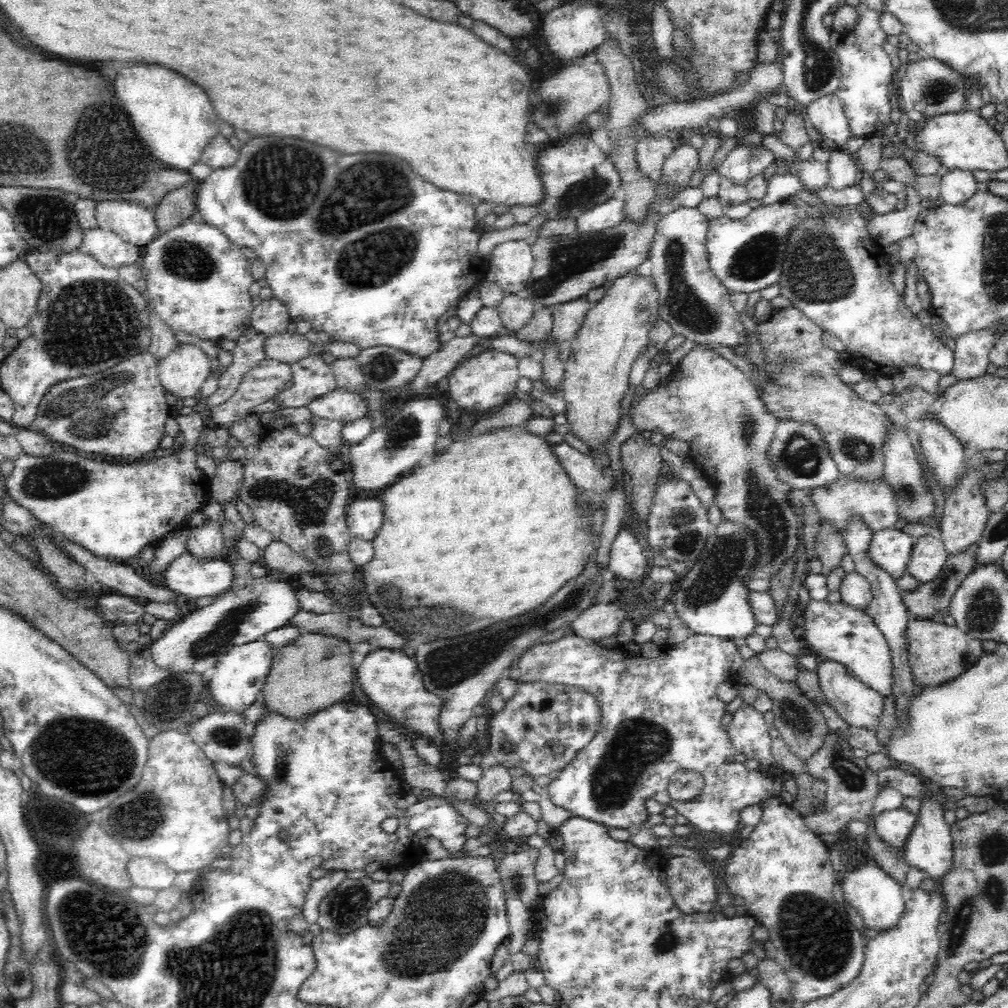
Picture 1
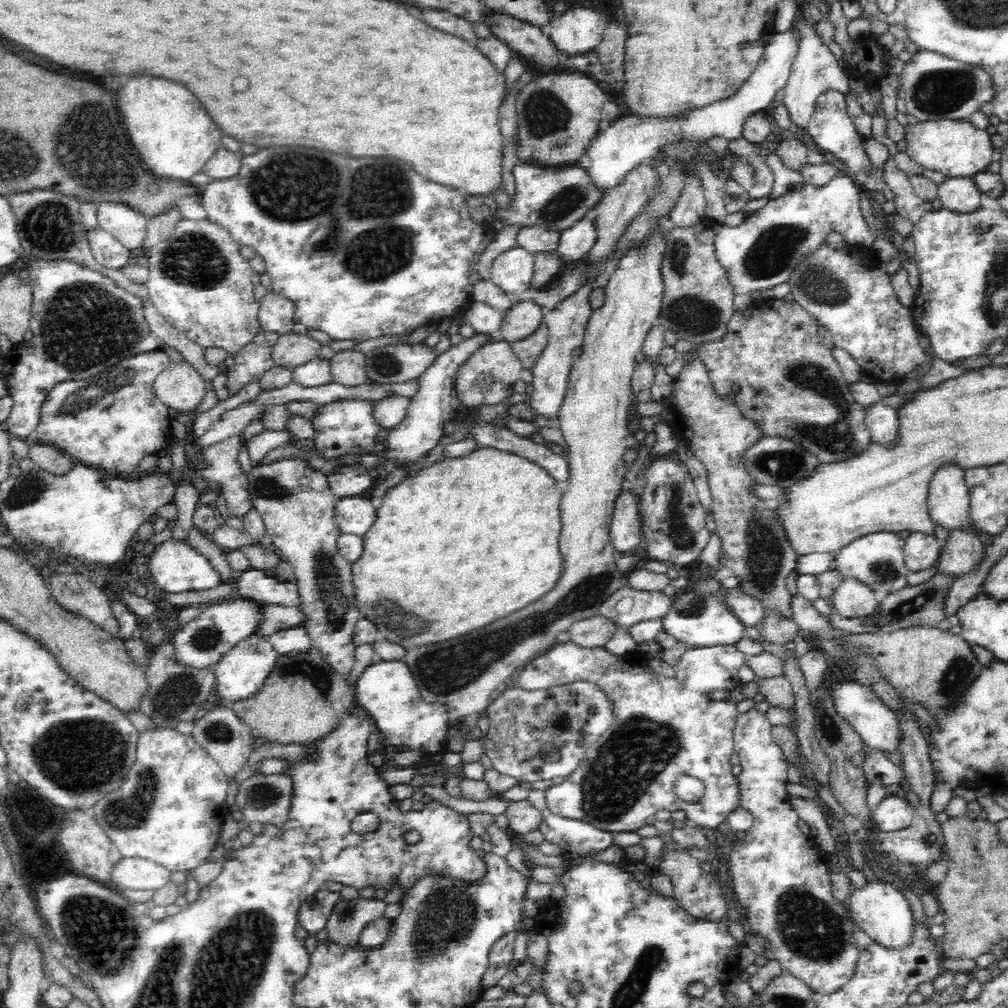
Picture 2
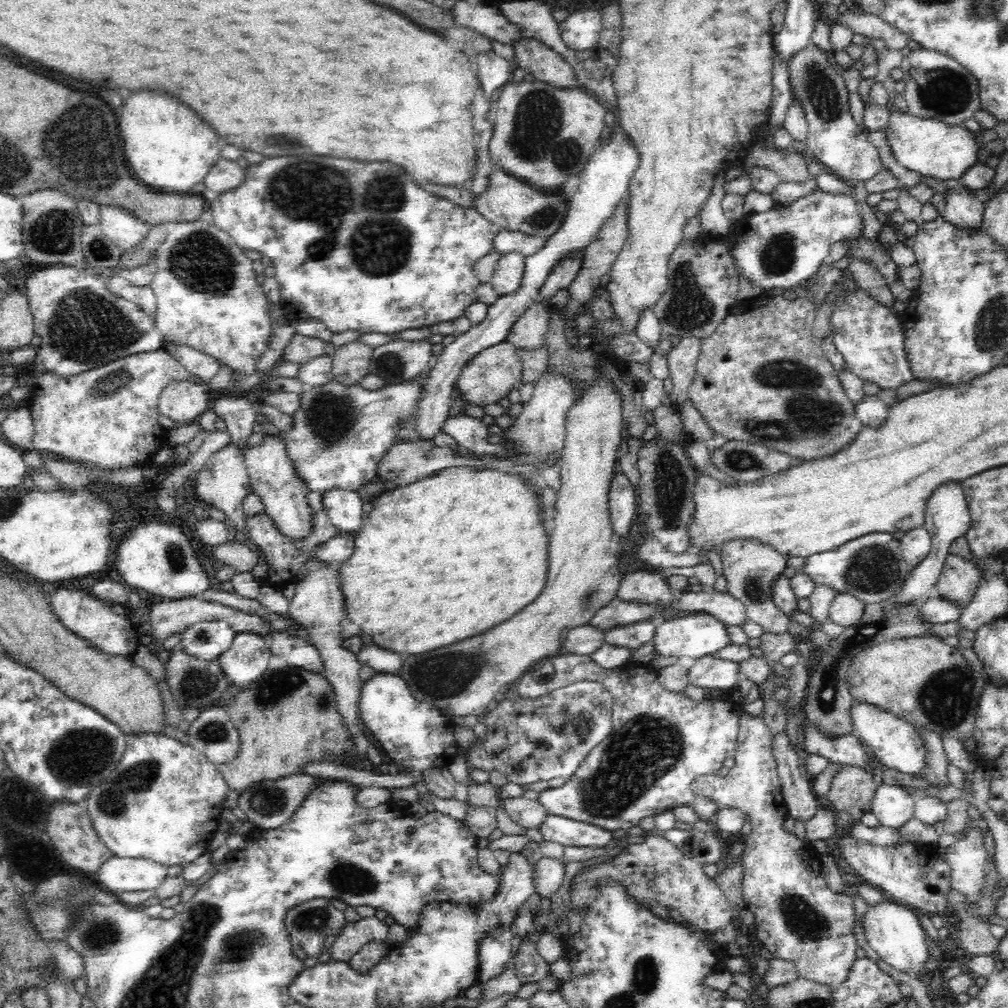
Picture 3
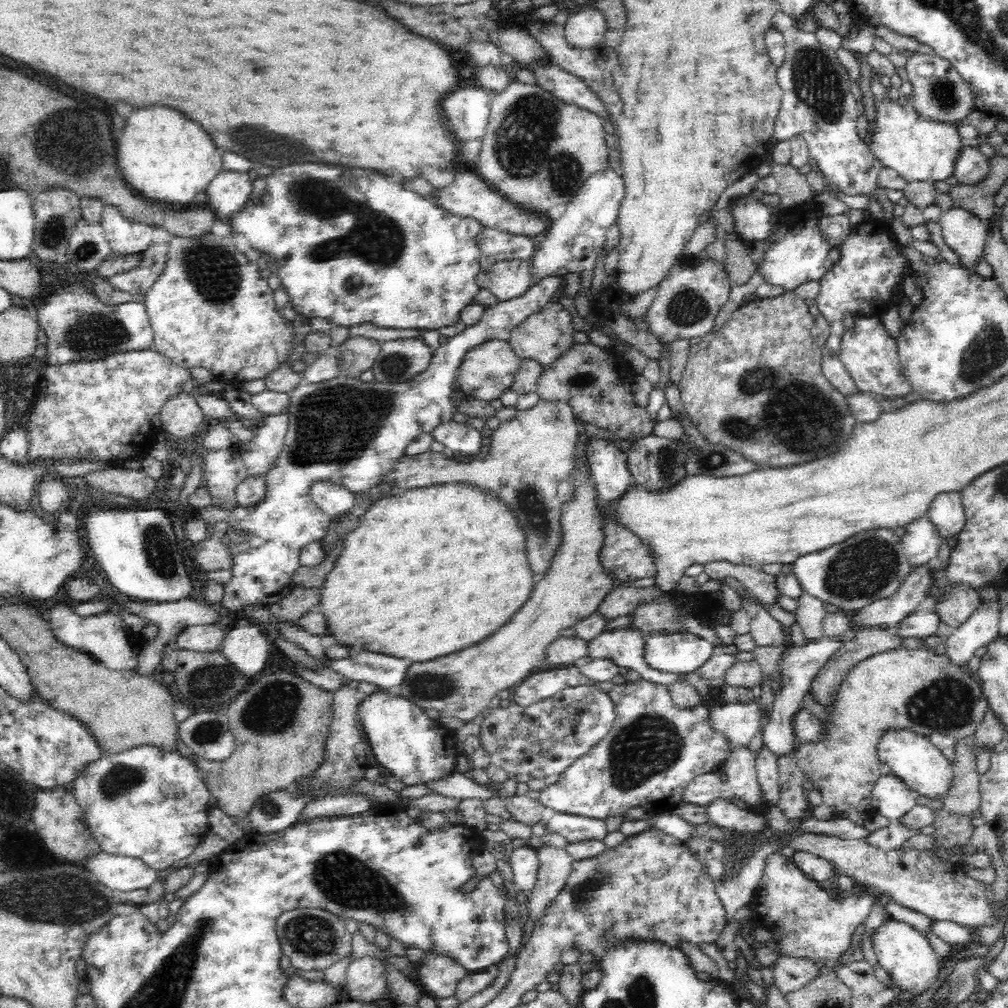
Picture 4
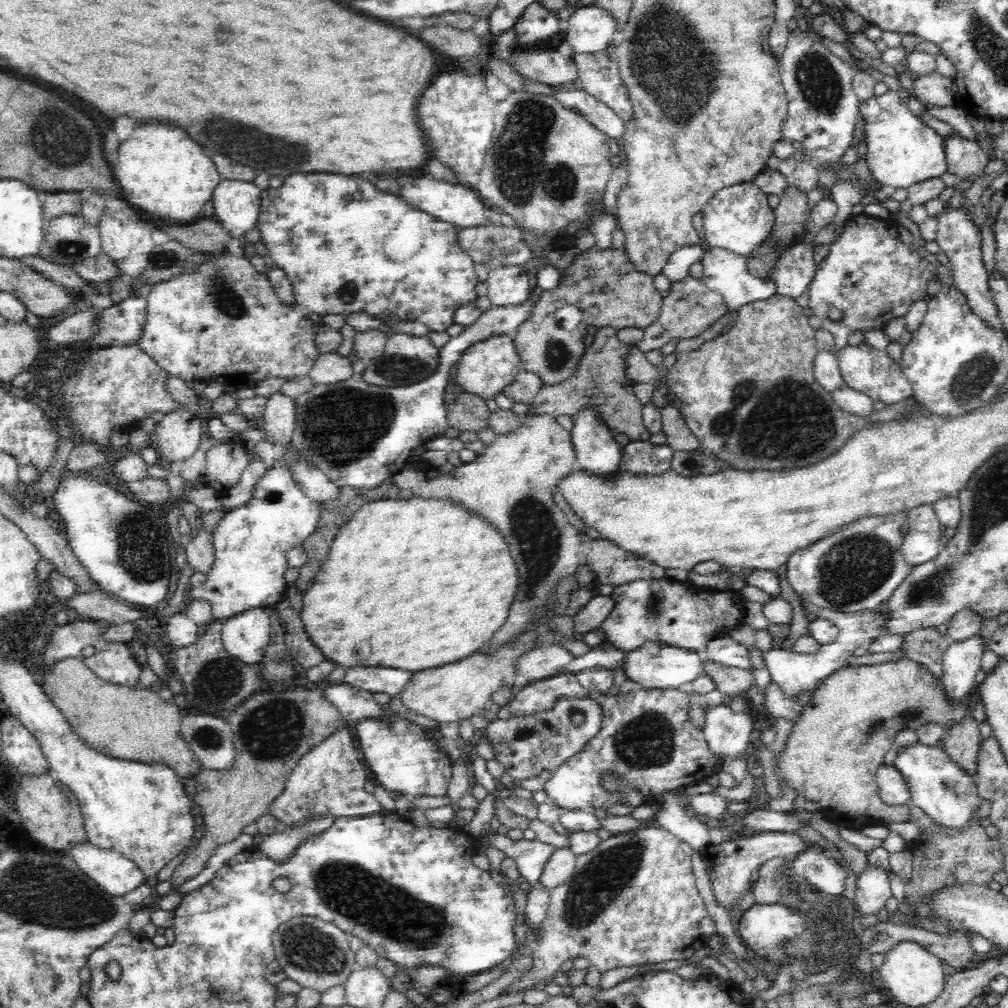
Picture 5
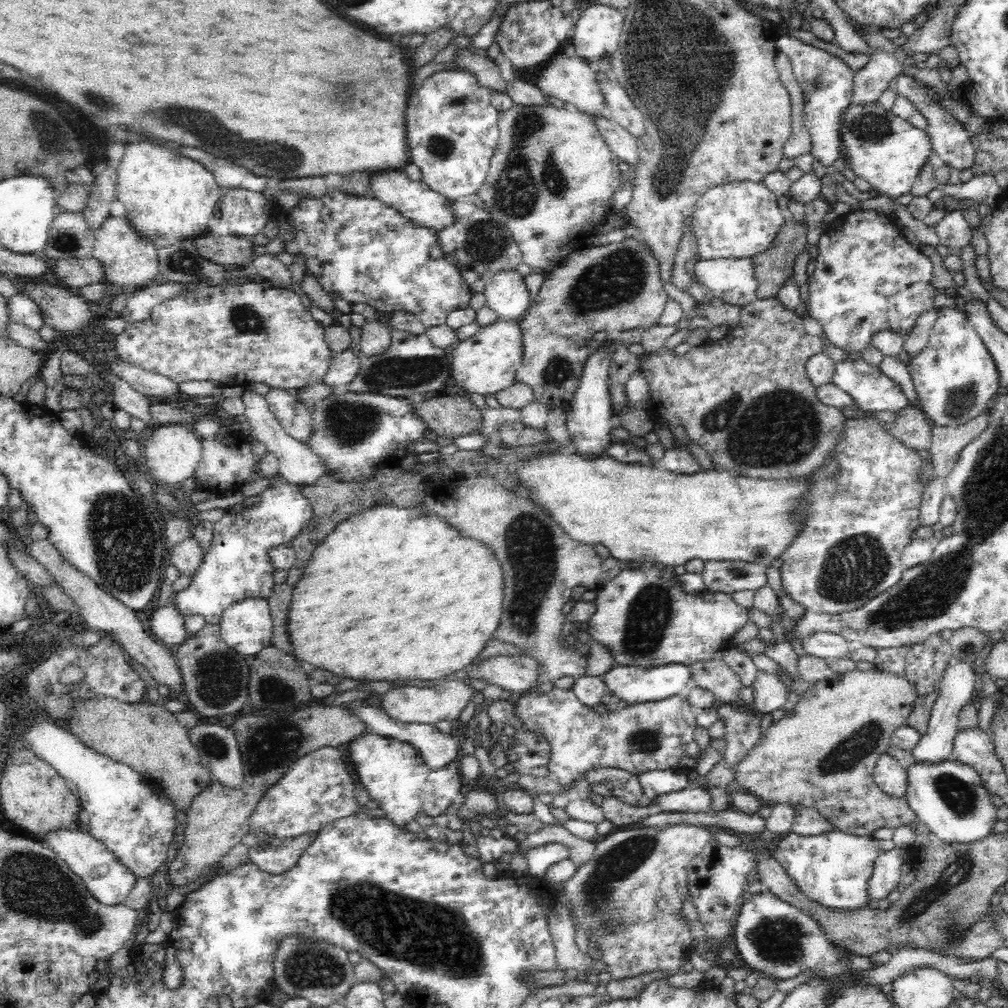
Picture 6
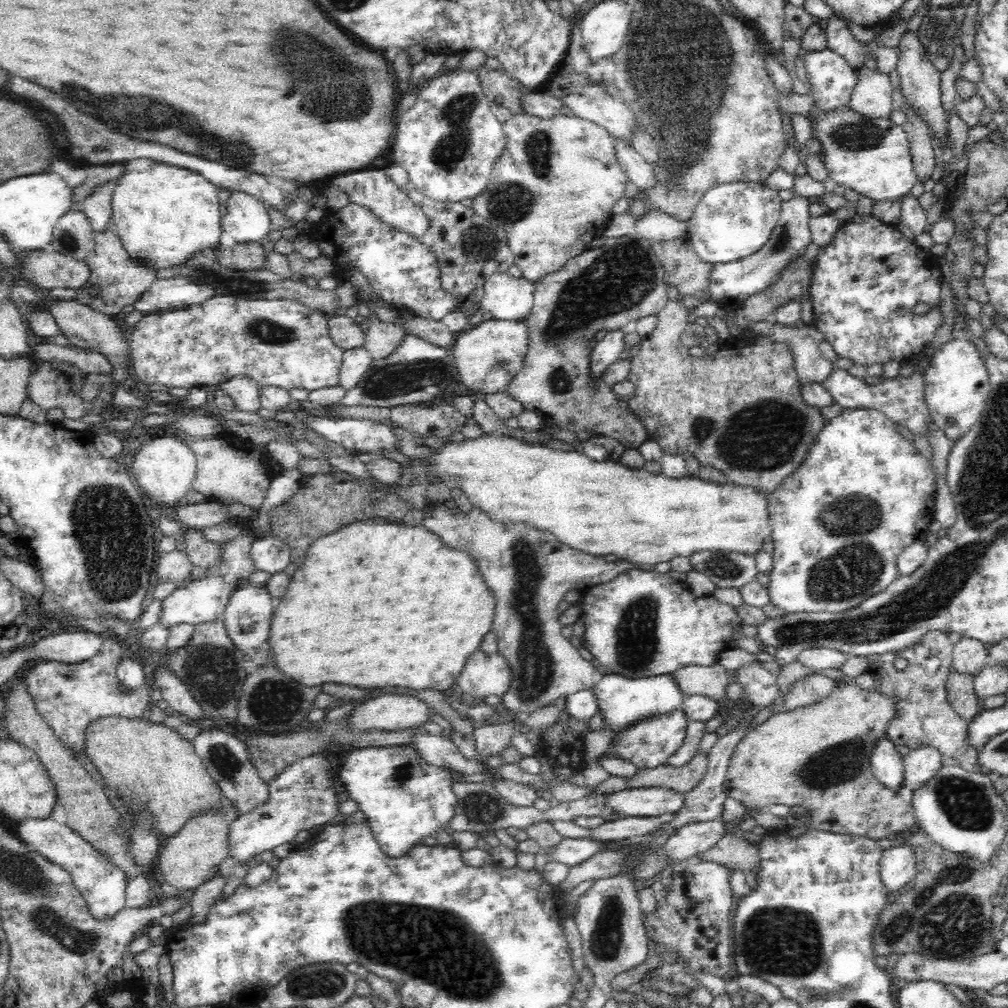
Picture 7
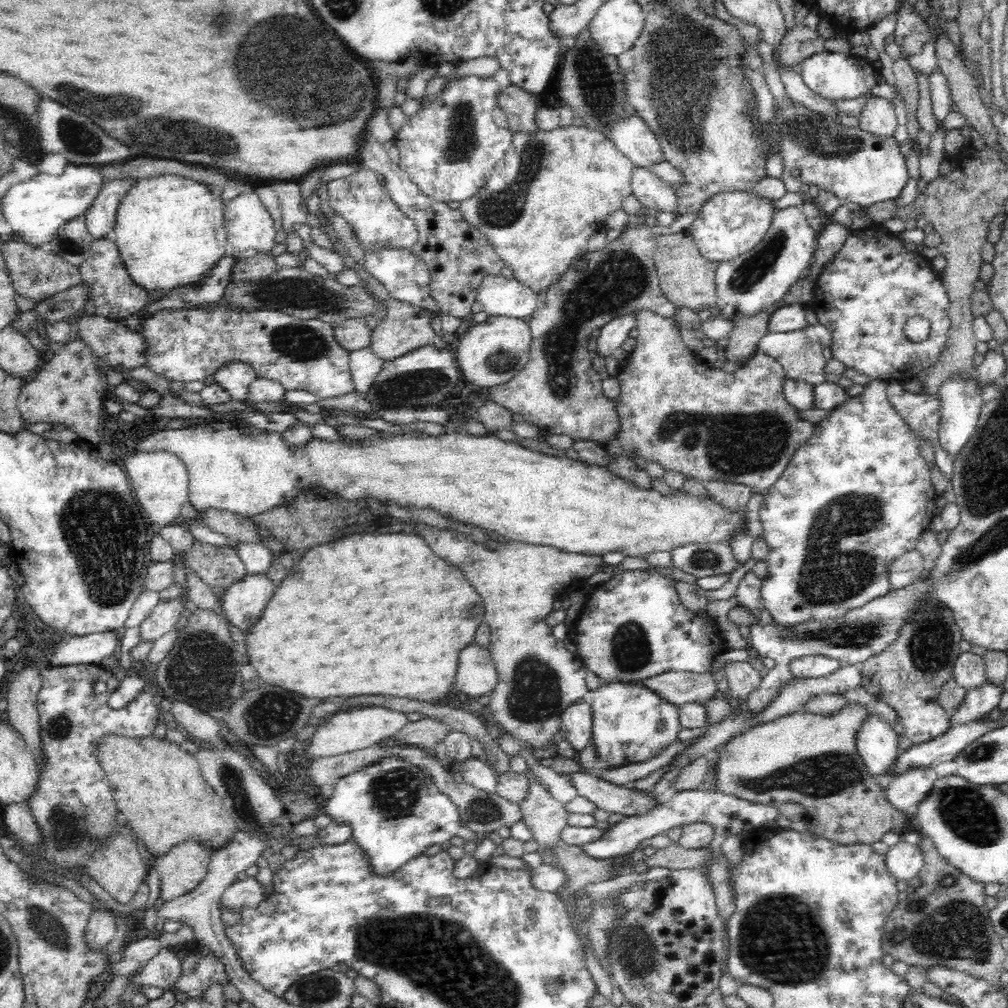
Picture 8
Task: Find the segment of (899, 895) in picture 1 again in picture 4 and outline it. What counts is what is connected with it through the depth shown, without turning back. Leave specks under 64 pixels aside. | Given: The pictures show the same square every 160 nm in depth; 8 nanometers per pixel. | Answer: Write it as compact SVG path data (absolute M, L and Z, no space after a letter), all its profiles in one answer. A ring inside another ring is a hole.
M888 918L880 928L874 931L872 939L878 964L892 977L895 986L902 992L922 994L932 988L944 961L930 947L926 936L908 923L900 922L896 918Z

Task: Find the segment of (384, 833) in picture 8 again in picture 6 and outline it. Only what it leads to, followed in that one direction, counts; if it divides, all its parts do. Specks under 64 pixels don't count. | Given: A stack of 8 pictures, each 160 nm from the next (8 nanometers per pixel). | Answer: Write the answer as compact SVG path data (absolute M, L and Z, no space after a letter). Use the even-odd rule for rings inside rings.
M367 730L363 734L358 734L358 738L354 738L350 743L348 758L350 758L351 768L359 784L366 789L372 800L379 802L379 808L385 810L385 819L401 828L406 826L406 822L416 820L416 816L422 812L431 817L445 812L448 806L454 804L456 796L462 793L459 761L450 761L442 767L430 767L422 760L418 750L408 742L389 739Z

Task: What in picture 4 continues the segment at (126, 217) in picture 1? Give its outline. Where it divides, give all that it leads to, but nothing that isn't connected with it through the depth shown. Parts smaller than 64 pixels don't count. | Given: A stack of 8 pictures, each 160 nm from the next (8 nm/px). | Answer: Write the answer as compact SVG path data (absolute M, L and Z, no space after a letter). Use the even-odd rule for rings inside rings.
M105 205L100 222L112 251L118 254L136 254L150 248L154 227L136 224L118 211L116 206Z

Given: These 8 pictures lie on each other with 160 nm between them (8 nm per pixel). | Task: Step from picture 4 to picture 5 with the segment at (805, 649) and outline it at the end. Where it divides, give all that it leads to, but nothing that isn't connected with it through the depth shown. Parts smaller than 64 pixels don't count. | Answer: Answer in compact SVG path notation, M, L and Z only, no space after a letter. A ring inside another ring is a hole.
M802 600L802 605L807 614L812 614L814 618L823 618L829 620L832 624L839 628L838 638L832 644L820 647L818 652L799 652L787 650L780 650L779 648L772 648L763 652L763 659L765 668L771 674L771 680L776 682L783 694L797 700L798 696L805 693L807 690L813 690L816 684L819 684L827 676L830 676L838 669L847 666L846 660L852 656L853 650L860 648L864 641L875 639L883 632L883 624L887 616L883 614L881 606L879 608L870 608L864 612L854 612L854 614L846 614L845 612L830 610L829 608L820 608L811 603L806 603Z

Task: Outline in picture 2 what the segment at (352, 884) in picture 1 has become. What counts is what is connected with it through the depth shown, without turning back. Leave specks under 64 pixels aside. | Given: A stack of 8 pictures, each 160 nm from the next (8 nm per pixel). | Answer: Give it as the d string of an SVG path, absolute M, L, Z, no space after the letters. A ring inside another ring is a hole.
M341 899L336 904L327 926L328 940L340 946L356 946L362 932L385 914L387 904L380 899Z

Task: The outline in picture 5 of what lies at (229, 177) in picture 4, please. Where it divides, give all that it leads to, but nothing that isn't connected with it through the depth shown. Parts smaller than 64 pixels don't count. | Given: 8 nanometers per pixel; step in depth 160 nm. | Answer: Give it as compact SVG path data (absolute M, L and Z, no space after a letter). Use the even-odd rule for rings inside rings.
M221 179L211 198L214 220L232 237L244 240L246 232L258 222L259 199L260 188L253 182Z

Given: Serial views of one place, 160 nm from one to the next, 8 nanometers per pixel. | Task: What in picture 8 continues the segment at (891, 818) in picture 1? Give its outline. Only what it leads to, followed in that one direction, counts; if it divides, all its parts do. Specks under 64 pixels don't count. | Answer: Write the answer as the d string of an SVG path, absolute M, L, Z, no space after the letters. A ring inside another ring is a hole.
M875 713L865 718L857 732L857 749L870 774L884 778L893 772L899 753L899 737L894 728L881 722Z

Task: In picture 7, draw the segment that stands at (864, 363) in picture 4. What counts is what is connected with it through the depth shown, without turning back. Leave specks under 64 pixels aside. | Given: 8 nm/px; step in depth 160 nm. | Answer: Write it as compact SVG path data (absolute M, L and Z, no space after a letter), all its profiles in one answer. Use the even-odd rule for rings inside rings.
M922 352L914 359L912 364L917 366L917 370L907 377L899 375L894 378L885 378L878 384L868 385L864 379L850 375L847 370L836 368L821 385L829 392L833 403L840 404L843 409L865 408L882 411L897 426L908 429L908 432L913 435L926 437L931 413L926 406L926 401L923 400L924 377L919 367L919 361L924 354L925 352Z

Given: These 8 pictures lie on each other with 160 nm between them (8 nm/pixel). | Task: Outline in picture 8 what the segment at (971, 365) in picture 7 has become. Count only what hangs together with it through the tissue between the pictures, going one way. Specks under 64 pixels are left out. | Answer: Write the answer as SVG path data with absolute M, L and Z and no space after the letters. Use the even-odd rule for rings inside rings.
M956 378L956 380L942 382L942 386L938 386L938 400L940 412L939 442L942 450L956 458L959 452L966 447L970 437L974 435L984 398L982 392L976 390L976 380Z

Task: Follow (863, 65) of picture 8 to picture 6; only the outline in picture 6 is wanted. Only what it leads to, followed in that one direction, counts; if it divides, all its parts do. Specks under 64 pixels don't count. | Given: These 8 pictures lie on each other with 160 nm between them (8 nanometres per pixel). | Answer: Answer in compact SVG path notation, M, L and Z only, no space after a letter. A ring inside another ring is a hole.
M780 34L776 39L775 45L778 51L782 51L786 56L790 57L794 77L803 92L804 121L806 121L806 127L808 127L808 133L810 133L810 139L812 139L810 154L812 154L816 161L820 161L824 166L832 170L832 163L840 157L842 152L839 128L841 116L844 114L846 108L853 103L852 95L855 71L846 62L827 50L814 47L789 35Z

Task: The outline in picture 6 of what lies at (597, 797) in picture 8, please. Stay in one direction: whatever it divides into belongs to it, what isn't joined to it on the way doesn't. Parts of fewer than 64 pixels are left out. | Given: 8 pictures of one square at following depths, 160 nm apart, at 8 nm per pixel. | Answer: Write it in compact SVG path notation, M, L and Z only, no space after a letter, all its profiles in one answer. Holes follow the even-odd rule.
M686 787L684 790L661 794L653 801L644 800L648 806L658 806L668 812L706 812L711 810L711 796L707 789Z

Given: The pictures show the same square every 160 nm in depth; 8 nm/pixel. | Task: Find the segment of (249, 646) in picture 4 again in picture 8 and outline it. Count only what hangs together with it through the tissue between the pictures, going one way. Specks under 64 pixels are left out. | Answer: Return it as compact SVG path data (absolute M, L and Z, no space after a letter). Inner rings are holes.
M266 573L244 575L223 594L221 602L225 616L236 628L248 633L259 621L276 587Z

